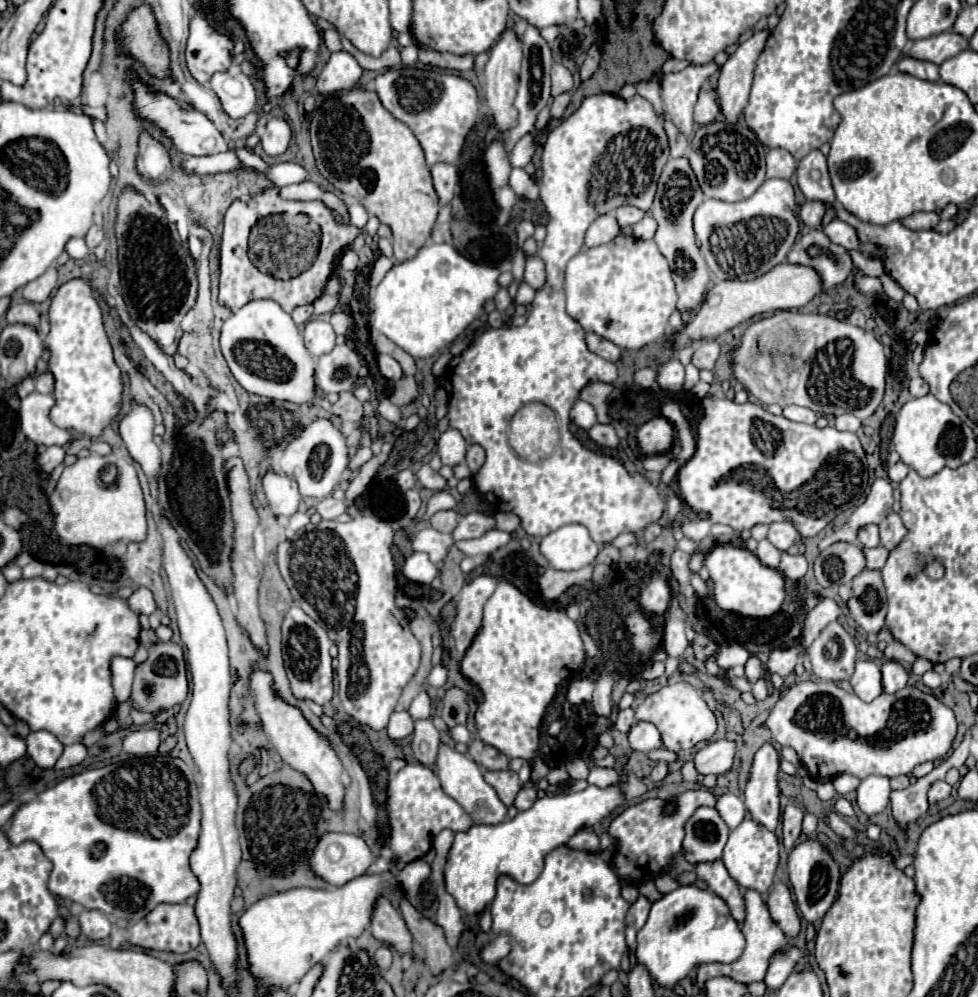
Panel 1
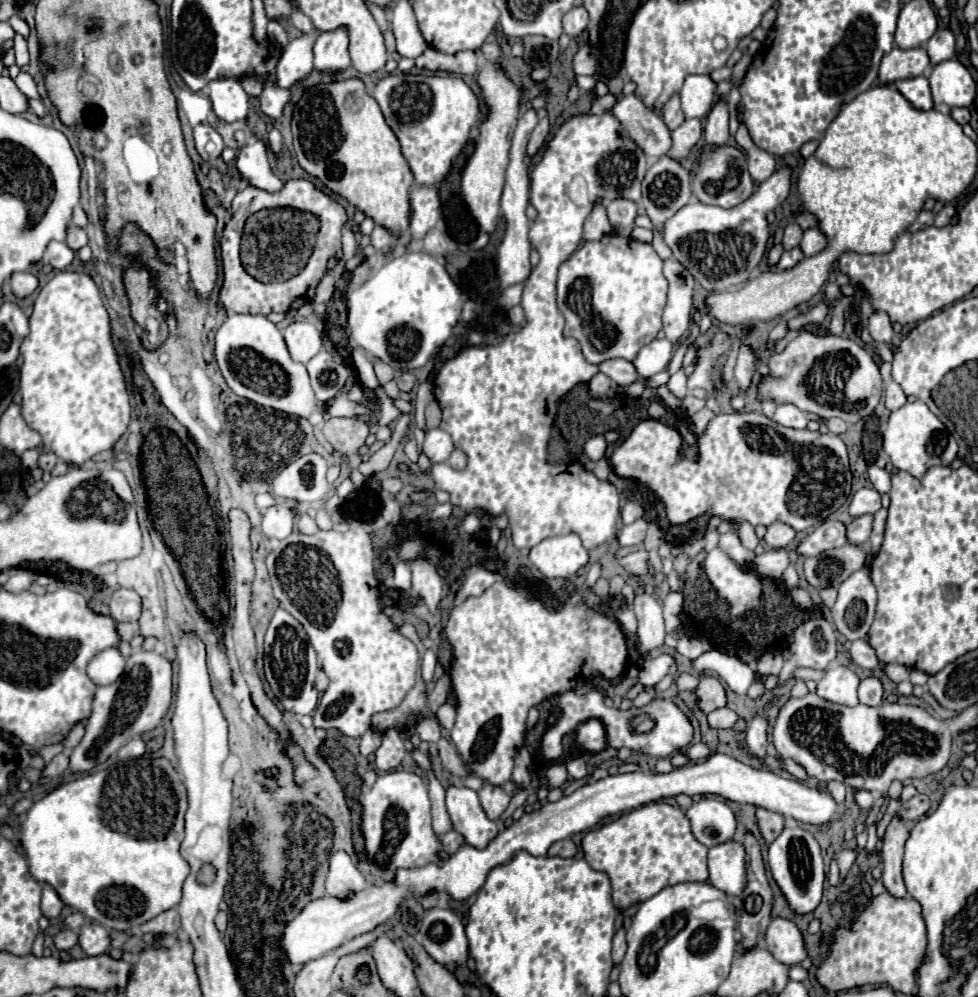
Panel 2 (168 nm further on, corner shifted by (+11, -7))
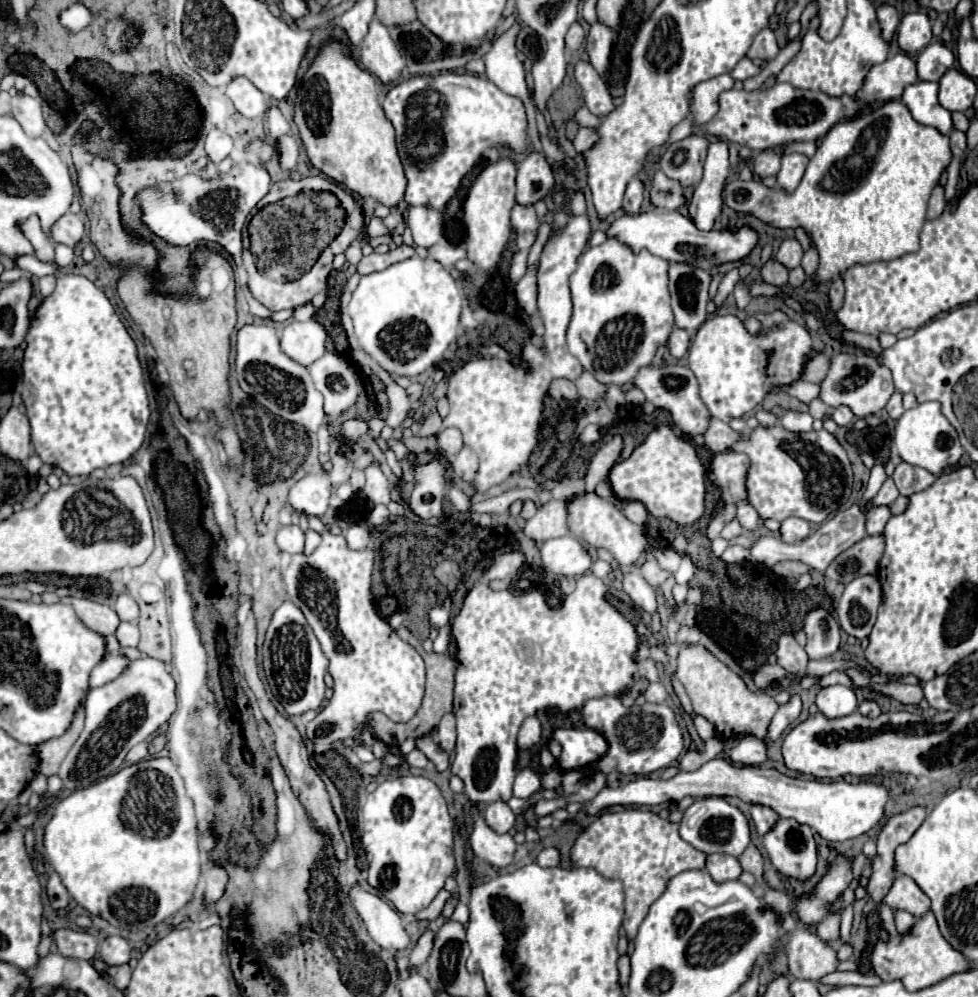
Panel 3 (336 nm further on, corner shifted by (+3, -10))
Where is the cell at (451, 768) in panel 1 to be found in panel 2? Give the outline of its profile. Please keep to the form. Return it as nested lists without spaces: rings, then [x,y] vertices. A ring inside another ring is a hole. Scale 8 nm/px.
[[[447,786],[447,812],[453,828],[475,848],[487,846],[499,832],[497,824],[483,812],[477,792],[467,786]]]

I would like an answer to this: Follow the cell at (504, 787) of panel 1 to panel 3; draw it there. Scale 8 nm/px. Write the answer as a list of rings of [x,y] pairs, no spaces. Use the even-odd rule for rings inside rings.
[[[495,801],[495,803],[487,805],[483,817],[485,817],[485,823],[497,833],[507,833],[515,823],[513,811],[503,801]]]

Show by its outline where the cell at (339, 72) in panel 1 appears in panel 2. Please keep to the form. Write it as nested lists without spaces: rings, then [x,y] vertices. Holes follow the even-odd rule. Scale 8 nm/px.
[[[337,28],[333,32],[321,32],[313,46],[315,70],[323,74],[337,74],[347,70],[351,66],[347,46],[349,38],[343,28]]]

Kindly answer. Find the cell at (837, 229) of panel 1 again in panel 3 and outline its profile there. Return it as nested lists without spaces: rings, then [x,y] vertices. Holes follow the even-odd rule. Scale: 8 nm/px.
[[[811,247],[811,249],[803,255],[801,267],[803,267],[805,275],[807,275],[807,277],[811,277],[811,275],[817,271],[817,265],[819,265],[819,255],[817,255],[817,251]]]

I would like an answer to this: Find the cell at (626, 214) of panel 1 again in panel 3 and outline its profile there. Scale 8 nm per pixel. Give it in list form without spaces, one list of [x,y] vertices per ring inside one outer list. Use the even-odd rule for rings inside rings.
[[[631,179],[627,183],[627,191],[625,191],[625,199],[623,199],[623,211],[625,213],[639,213],[639,207],[643,203],[643,193],[645,193],[645,185],[641,179]]]

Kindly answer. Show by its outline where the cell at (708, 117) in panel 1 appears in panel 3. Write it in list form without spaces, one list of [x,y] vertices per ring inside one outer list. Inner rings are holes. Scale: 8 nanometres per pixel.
[[[693,133],[677,143],[671,143],[661,157],[661,171],[669,179],[683,183],[683,189],[695,187],[703,175],[707,147],[707,137],[699,133]]]

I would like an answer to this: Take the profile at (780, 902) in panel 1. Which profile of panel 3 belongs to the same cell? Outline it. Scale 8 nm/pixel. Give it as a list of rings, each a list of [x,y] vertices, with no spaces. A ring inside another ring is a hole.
[[[795,929],[787,943],[789,971],[795,979],[819,981],[823,975],[837,971],[839,959],[835,947],[817,939],[811,931]]]

